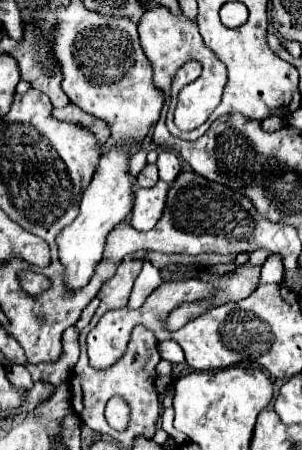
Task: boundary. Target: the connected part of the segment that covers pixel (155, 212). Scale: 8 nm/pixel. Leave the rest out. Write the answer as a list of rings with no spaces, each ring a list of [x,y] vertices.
[[[159,180],[151,188],[139,186],[135,190],[135,206],[133,206],[129,224],[137,230],[151,230],[163,214],[167,190],[169,190],[169,184],[163,180]]]

